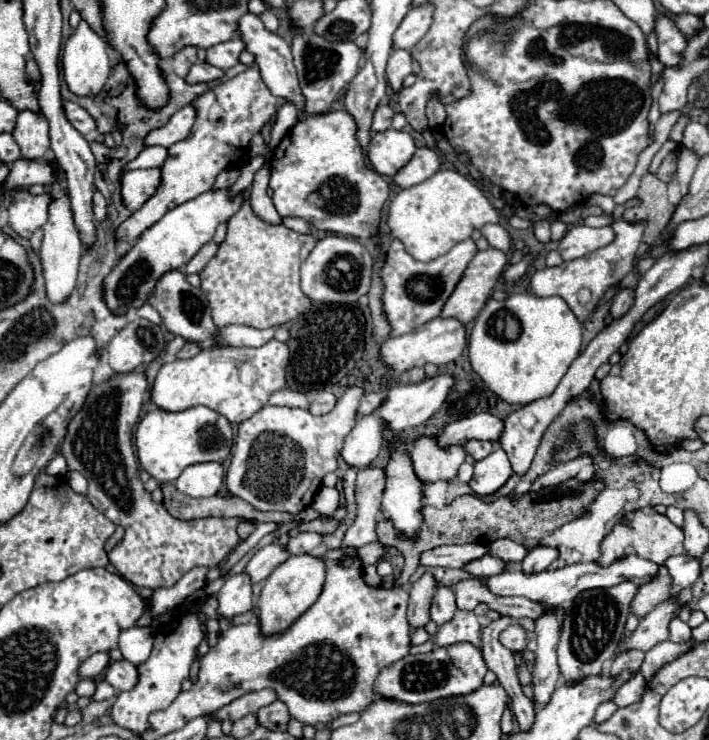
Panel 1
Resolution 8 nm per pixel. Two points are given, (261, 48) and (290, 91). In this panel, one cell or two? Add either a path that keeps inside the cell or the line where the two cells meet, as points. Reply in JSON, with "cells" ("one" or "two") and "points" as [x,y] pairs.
{"cells":"one","points":[[275,70]]}

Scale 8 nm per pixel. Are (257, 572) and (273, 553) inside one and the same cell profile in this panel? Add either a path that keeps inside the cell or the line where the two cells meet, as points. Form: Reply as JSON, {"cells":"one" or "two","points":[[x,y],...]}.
{"cells":"one","points":[[261,571]]}

